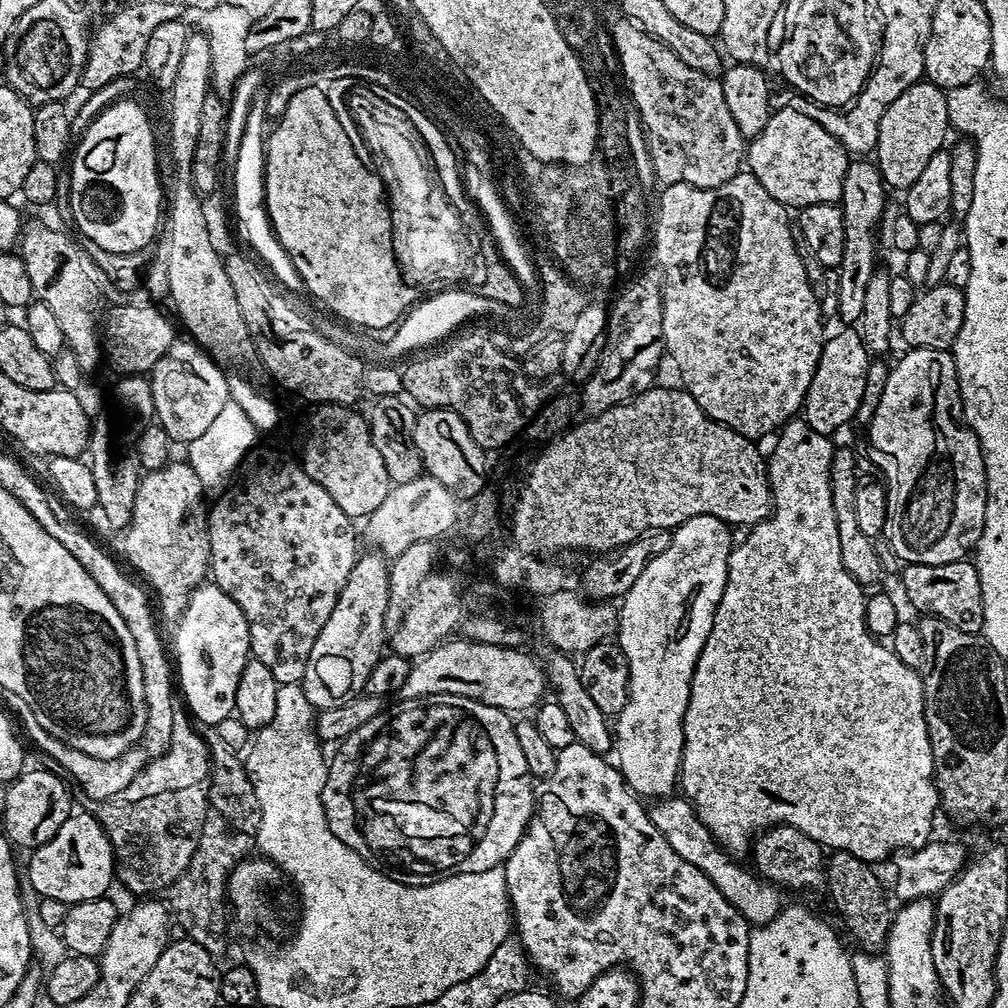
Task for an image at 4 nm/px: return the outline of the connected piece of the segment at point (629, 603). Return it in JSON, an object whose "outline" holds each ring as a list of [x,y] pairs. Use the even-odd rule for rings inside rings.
{"outline":[[[695,516],[686,522],[682,522],[671,533],[672,536],[666,550],[662,550],[656,557],[650,558],[645,569],[642,570],[642,574],[634,582],[634,586],[631,586],[629,592],[619,601],[614,640],[615,643],[619,644],[622,654],[626,654],[626,662],[628,663],[628,701],[620,715],[615,717],[614,720],[614,756],[617,756],[615,759],[618,761],[620,773],[624,775],[624,781],[636,793],[637,797],[667,798],[677,791],[682,750],[684,749],[684,715],[686,714],[686,706],[690,702],[694,666],[702,654],[702,646],[706,646],[706,638],[710,634],[712,623],[714,622],[714,614],[718,610],[718,602],[722,602],[722,590],[726,590],[728,559],[734,547],[732,532],[733,529],[729,525],[713,516]]]}

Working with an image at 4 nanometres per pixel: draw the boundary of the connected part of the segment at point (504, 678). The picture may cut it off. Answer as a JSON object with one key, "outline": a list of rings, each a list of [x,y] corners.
{"outline":[[[449,638],[437,648],[419,657],[410,670],[410,678],[402,685],[399,699],[413,700],[430,694],[454,694],[494,706],[509,714],[524,714],[545,699],[546,673],[541,661],[520,652],[519,647],[503,648],[480,644],[467,638]]]}

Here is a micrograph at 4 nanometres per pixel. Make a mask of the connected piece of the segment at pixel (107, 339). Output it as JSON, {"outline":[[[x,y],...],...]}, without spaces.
{"outline":[[[151,303],[116,304],[107,309],[102,320],[102,356],[116,374],[148,374],[178,338],[171,315],[163,316]]]}

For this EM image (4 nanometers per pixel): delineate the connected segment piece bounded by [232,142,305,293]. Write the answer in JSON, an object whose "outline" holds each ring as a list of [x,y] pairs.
{"outline":[[[246,142],[244,148],[239,148],[237,158],[232,163],[234,169],[234,210],[241,224],[240,228],[252,246],[251,251],[265,264],[267,271],[275,281],[289,293],[302,292],[304,279],[298,274],[289,255],[278,242],[272,223],[269,222],[267,204],[265,202],[265,166],[267,164],[266,148],[258,147],[256,142]]]}

